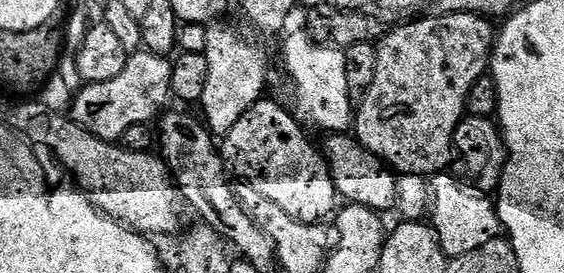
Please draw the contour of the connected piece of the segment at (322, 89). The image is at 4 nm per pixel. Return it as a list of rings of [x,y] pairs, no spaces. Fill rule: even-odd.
[[[305,30],[289,35],[285,36],[286,48],[283,49],[282,55],[286,58],[286,71],[290,74],[291,85],[294,86],[294,103],[299,111],[297,114],[307,124],[315,123],[322,133],[349,132],[352,127],[352,104],[348,93],[348,81],[336,77],[335,48],[321,47]]]

